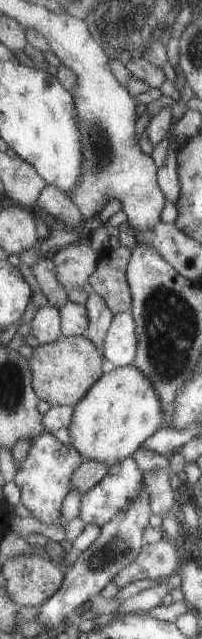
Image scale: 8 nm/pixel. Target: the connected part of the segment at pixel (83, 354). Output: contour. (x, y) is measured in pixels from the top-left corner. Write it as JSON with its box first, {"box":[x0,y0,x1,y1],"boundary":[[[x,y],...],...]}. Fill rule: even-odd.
{"box":[29,336,109,406],"boundary":[[[64,336],[55,343],[40,344],[29,359],[35,389],[43,400],[53,406],[77,406],[106,374],[109,367],[105,359],[97,344],[85,336]]]}

